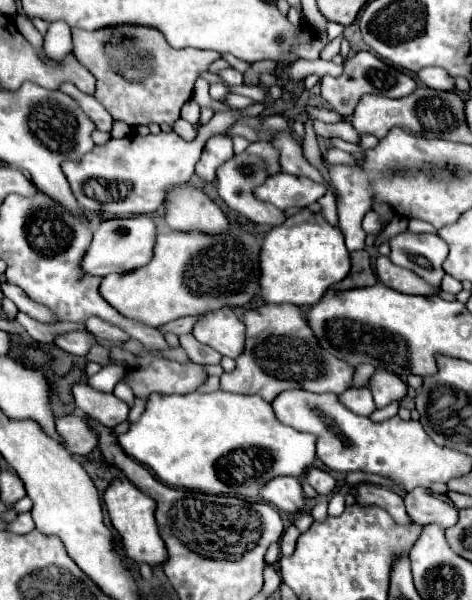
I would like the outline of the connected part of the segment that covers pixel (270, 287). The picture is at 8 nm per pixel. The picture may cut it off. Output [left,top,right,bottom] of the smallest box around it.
[261,208,351,306]

